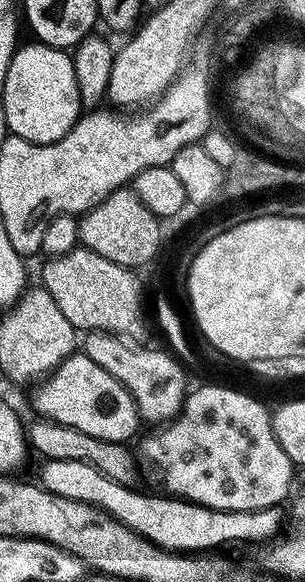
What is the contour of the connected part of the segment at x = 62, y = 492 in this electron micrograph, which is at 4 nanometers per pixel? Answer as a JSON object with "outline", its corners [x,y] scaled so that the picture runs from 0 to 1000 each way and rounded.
{"outline":[[[148,789],[134,797],[128,830],[148,842],[233,861],[272,861],[318,871],[541,947],[685,950],[711,943],[698,940],[725,940],[734,933],[836,933],[862,926],[882,930],[928,905],[928,878],[918,869],[846,878],[721,878],[623,864],[613,857],[557,854],[541,847],[472,851],[446,835],[420,837],[390,826],[370,826],[325,806],[272,792]]]}

